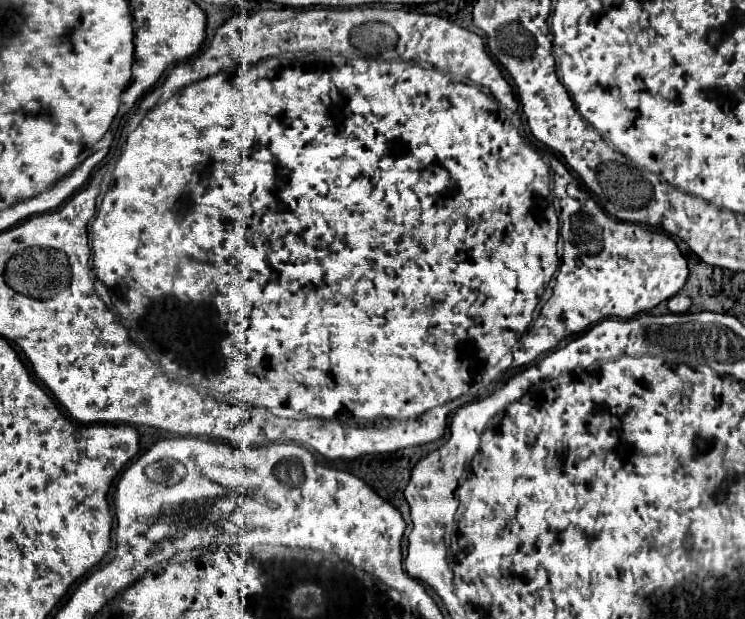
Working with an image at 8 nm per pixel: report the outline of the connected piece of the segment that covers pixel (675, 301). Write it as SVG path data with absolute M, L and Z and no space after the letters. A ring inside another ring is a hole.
M677 294L677 296L669 298L669 302L667 302L667 308L673 314L683 314L683 312L689 310L689 306L691 306L691 298L687 298L683 294Z

